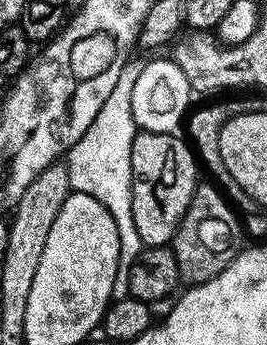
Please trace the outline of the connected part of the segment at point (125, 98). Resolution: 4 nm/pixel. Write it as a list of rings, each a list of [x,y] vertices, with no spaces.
[[[142,56],[131,57],[120,70],[119,81],[112,90],[104,106],[100,108],[96,119],[89,126],[87,133],[70,148],[66,155],[66,169],[71,191],[88,194],[105,204],[114,205],[115,220],[117,222],[117,236],[120,238],[120,258],[117,260],[116,278],[113,279],[113,301],[122,301],[130,295],[131,267],[143,250],[143,242],[136,231],[136,224],[132,217],[131,202],[131,150],[132,142],[138,131],[137,124],[132,118],[132,91],[141,71],[147,65],[148,58]]]

